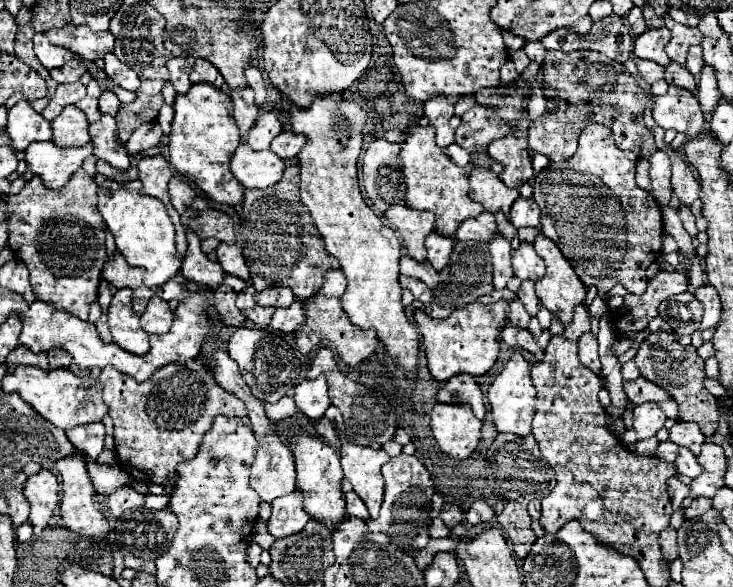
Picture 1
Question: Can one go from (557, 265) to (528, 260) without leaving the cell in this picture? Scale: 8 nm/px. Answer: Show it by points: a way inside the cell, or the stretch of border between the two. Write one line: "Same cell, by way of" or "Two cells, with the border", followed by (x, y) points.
Two cells, with the border (533, 244), (535, 250), (537, 251), (537, 254), (544, 260), (546, 266), (544, 276), (537, 283), (535, 283)

